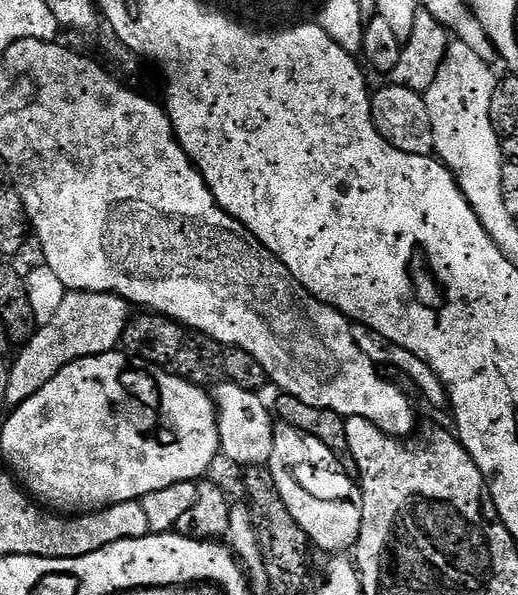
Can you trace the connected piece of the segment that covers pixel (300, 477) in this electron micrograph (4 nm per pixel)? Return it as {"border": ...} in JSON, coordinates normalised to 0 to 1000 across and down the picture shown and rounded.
{"border":[[[537,711],[527,724],[525,763],[517,790],[546,837],[546,850],[562,857],[562,871],[585,884],[598,916],[635,931],[666,931],[687,916],[701,877],[701,830],[695,812],[666,797],[656,765],[579,719]]]}

